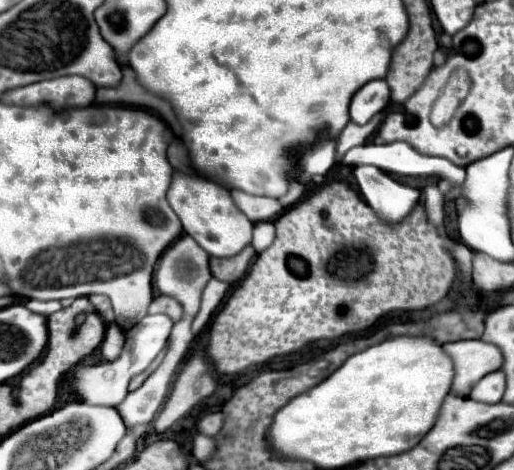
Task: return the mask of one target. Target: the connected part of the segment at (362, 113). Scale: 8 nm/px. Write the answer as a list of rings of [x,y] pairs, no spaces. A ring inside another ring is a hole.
[[[374,79],[360,87],[350,103],[350,119],[358,125],[368,123],[376,113],[380,113],[390,101],[390,91],[386,79]]]

